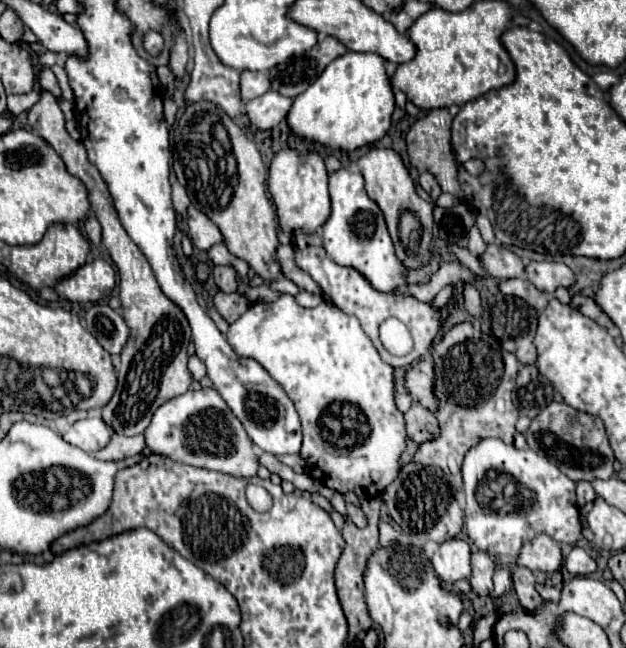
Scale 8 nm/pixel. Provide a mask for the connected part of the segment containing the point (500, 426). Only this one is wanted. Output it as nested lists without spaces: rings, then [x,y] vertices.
[[[462,322],[452,326],[442,336],[442,340],[432,346],[432,360],[434,360],[434,396],[438,400],[438,408],[434,410],[434,416],[440,422],[440,436],[432,438],[430,442],[422,442],[422,446],[418,446],[414,462],[424,466],[438,466],[446,474],[460,474],[464,454],[472,446],[476,446],[482,438],[494,436],[506,444],[512,444],[514,440],[518,408],[512,404],[512,388],[518,372],[518,358],[512,352],[504,350],[494,336],[490,338],[482,330],[474,328],[472,322]]]

